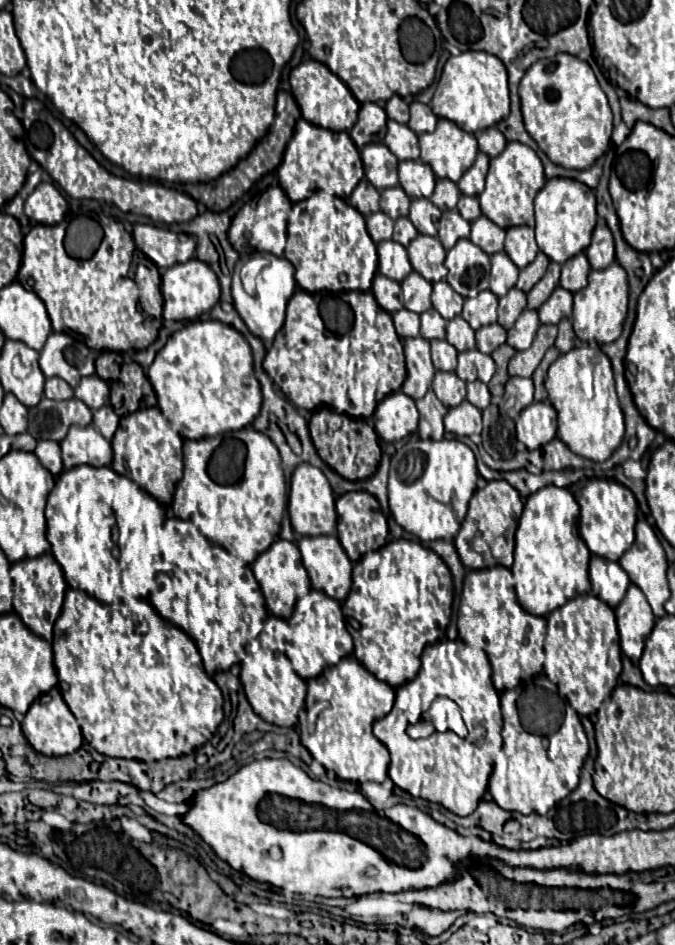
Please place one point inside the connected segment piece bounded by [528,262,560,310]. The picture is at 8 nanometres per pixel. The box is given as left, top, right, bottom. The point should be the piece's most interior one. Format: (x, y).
(537, 296)

